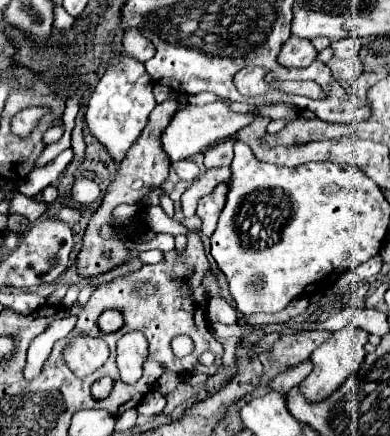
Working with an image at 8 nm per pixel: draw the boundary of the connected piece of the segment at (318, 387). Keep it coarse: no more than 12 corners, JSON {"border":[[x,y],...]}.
{"border":[[333,332],[297,386],[309,402],[329,398],[359,370],[369,334]]}

